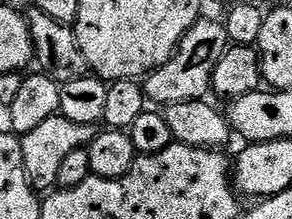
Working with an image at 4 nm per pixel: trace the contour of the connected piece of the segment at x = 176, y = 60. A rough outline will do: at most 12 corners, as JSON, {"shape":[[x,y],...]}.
{"shape":[[200,19],[147,74],[155,107],[204,100],[229,48],[218,20]]}

